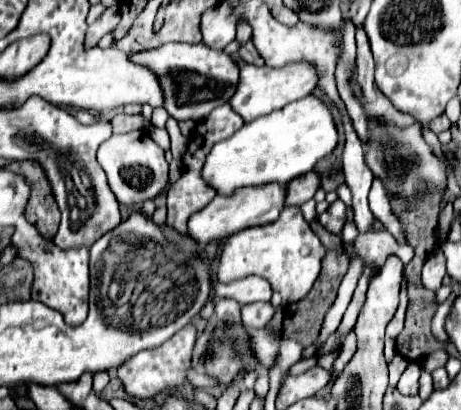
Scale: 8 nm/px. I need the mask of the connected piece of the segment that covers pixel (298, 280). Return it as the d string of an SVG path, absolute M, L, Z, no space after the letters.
M285 207L277 221L261 227L249 227L241 233L233 233L223 245L217 277L221 283L231 283L249 275L257 275L269 281L273 291L281 293L283 307L301 301L313 287L321 271L321 261L327 249L321 247L319 237L309 229L299 207Z

